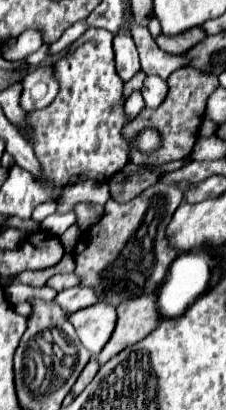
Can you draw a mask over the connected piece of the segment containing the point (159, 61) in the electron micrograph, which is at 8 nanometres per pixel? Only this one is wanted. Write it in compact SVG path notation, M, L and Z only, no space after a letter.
M132 22L132 36L134 36L136 48L140 54L140 66L146 74L156 74L156 76L166 80L174 70L184 66L184 62L186 62L184 58L172 56L156 46L148 28L136 26L136 22Z

